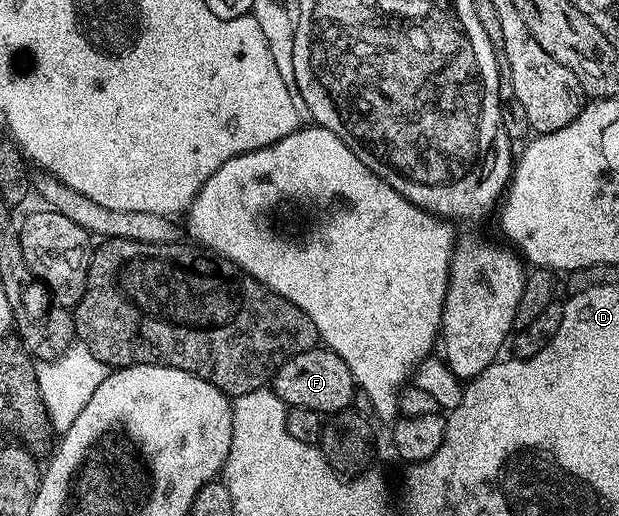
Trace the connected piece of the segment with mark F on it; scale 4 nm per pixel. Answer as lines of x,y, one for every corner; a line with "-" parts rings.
304,349
276,369
269,387
280,404
314,413
336,413
344,410
352,402
353,380
347,373
347,366
331,351
318,350

